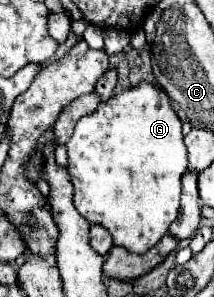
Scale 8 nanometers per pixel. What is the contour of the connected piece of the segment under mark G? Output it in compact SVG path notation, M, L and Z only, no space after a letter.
M140 82L128 90L124 90L122 94L116 94L112 96L110 100L106 102L100 102L98 108L90 114L90 116L84 116L78 124L76 124L76 130L74 130L74 136L68 140L66 144L66 150L68 150L68 172L72 176L72 184L74 184L74 204L78 208L78 212L92 224L102 224L114 238L114 244L116 246L124 246L128 248L130 252L134 254L144 254L146 250L150 250L152 246L156 246L156 242L168 232L168 226L176 220L178 216L178 208L180 208L180 178L182 174L186 172L188 168L188 160L186 160L186 146L182 142L182 122L178 118L178 114L174 112L172 104L170 104L170 98L168 94L156 86L156 84L150 84L150 82Z

